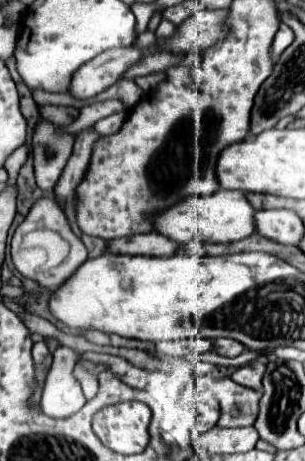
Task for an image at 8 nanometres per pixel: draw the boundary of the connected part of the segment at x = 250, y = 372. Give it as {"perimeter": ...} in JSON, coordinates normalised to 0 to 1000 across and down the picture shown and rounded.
{"perimeter":[[[830,781],[790,798],[777,798],[757,811],[757,824],[770,824],[790,837],[830,842],[830,846],[856,846],[856,820],[869,811],[869,781]]]}

